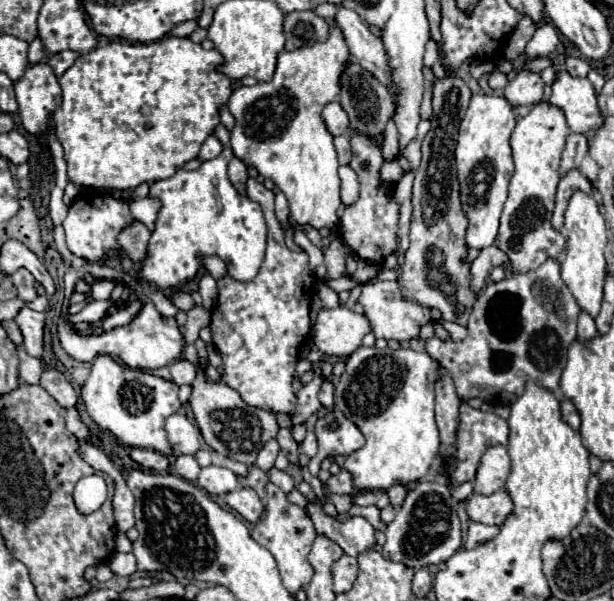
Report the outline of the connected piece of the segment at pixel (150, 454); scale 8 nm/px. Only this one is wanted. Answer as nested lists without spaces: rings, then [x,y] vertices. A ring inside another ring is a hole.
[[[132,448],[132,450],[130,450],[130,458],[132,458],[136,464],[140,464],[140,466],[152,470],[152,472],[164,472],[164,470],[168,470],[168,466],[170,466],[168,458],[162,456],[160,452],[154,452],[154,450]]]

